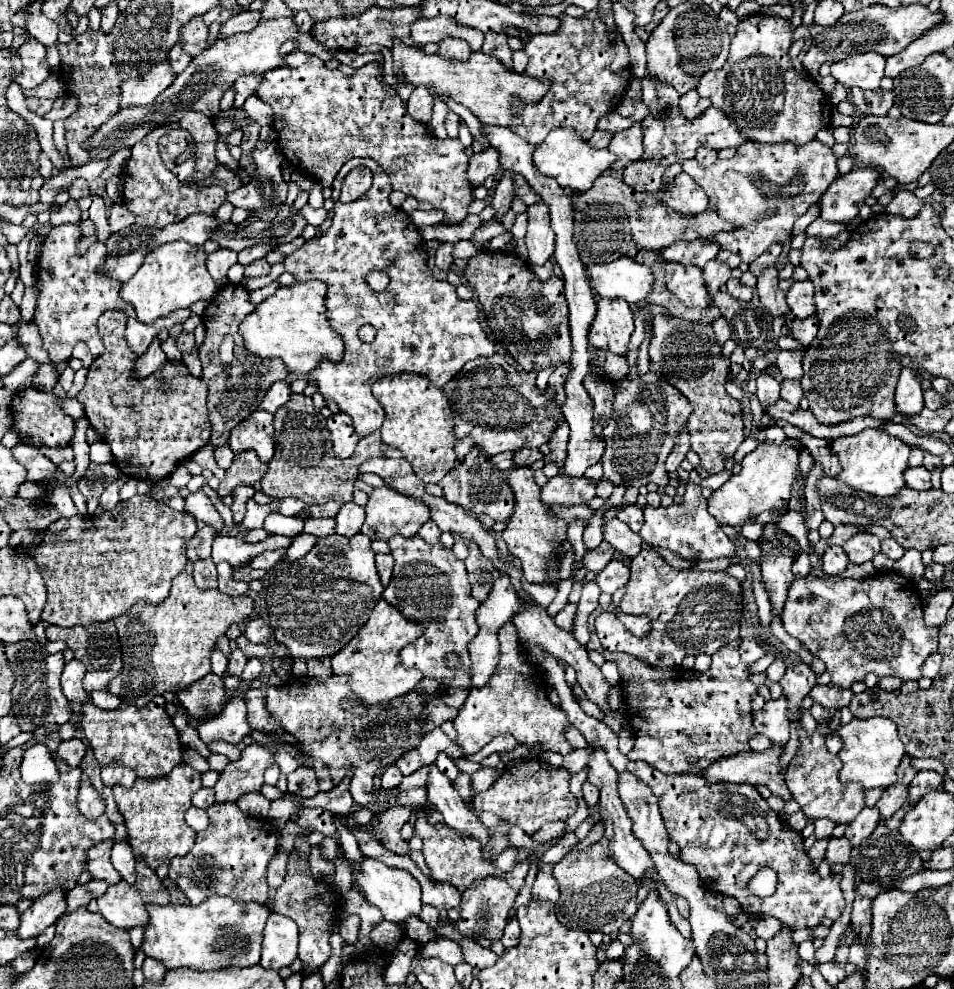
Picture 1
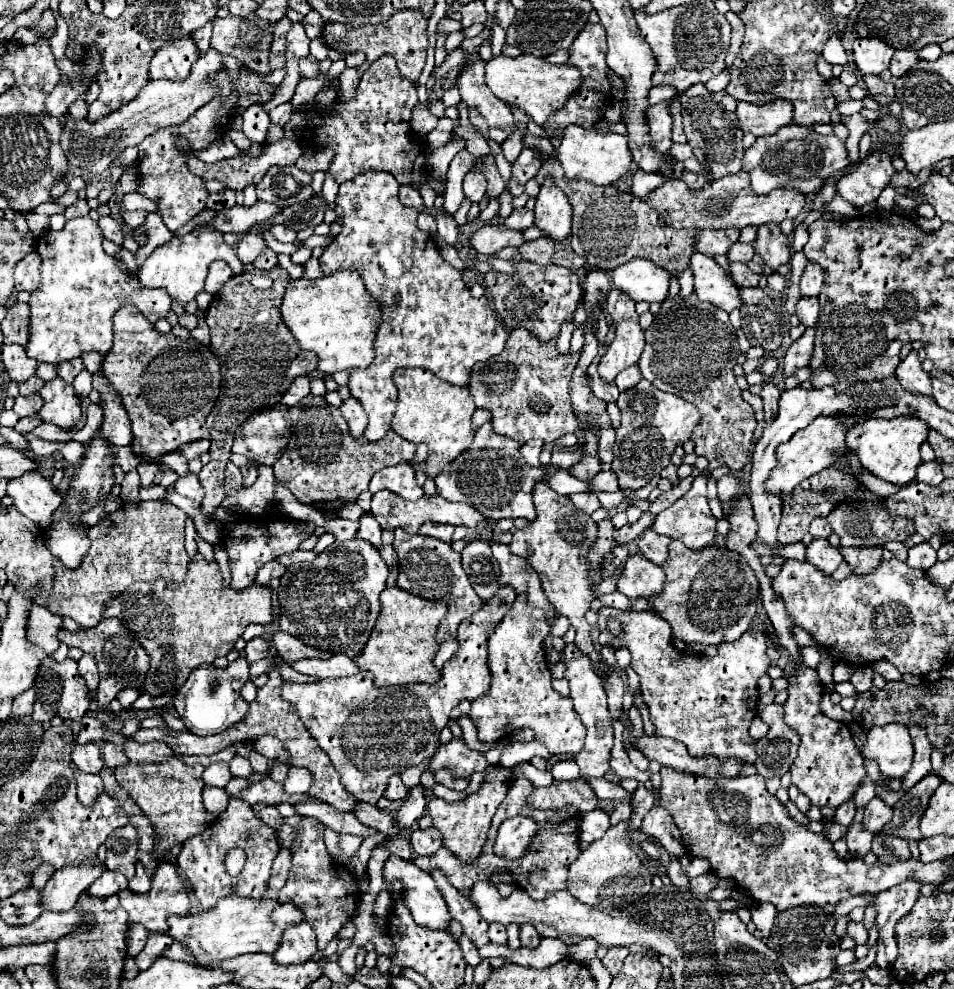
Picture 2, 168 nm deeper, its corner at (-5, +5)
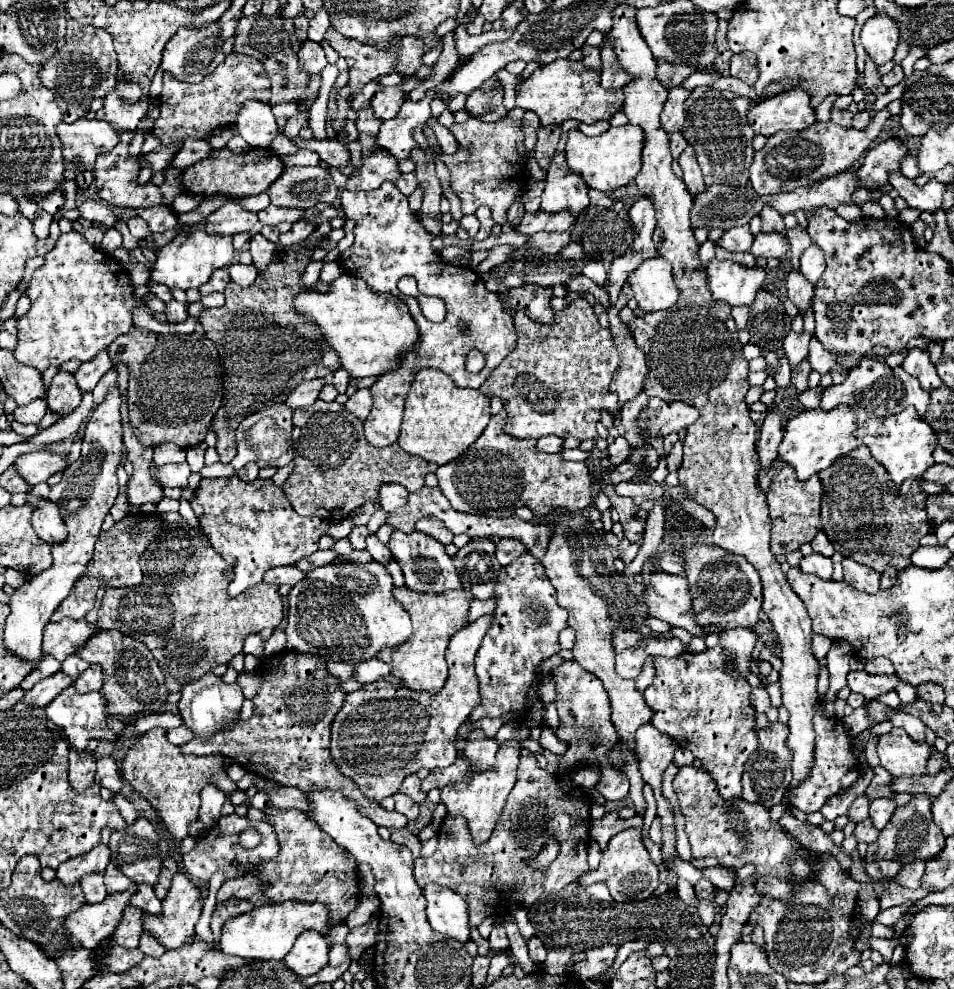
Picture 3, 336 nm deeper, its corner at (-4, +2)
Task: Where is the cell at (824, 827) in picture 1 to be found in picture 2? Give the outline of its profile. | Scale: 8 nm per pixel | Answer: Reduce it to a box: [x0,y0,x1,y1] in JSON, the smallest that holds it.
[833,800,855,826]

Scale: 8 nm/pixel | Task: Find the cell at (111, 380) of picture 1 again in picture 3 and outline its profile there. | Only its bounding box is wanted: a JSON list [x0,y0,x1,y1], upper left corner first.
[108,327,222,449]

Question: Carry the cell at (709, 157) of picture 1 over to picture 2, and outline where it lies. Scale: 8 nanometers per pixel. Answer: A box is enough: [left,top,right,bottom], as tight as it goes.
[681,84,743,178]

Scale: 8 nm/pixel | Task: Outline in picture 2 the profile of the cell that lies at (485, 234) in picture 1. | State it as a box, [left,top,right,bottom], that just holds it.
[503,208,533,230]

